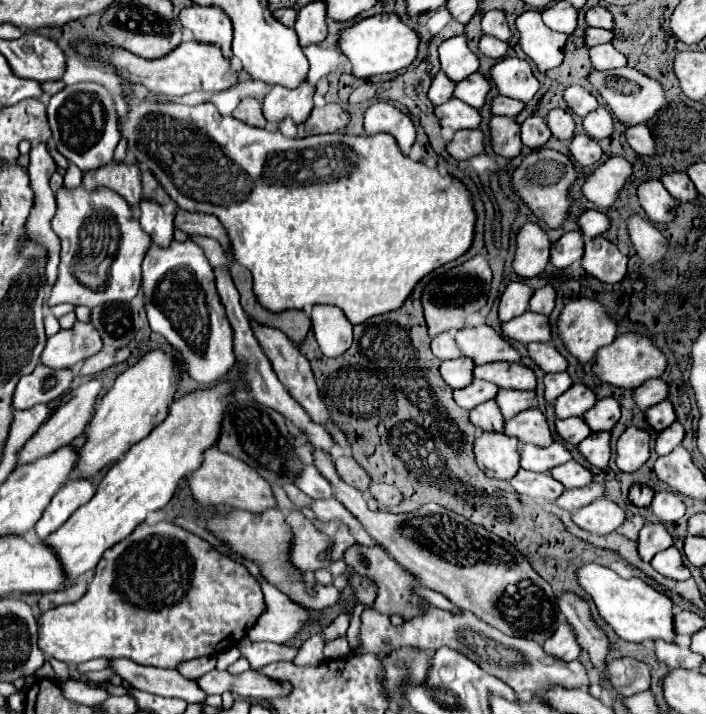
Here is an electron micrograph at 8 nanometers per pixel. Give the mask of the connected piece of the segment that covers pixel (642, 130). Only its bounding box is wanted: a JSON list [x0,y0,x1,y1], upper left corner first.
[626,124,654,154]

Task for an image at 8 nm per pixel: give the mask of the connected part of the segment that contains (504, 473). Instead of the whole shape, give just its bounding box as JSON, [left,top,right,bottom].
[474,434,520,480]

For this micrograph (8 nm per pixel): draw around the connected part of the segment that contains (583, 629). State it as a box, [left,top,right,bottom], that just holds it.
[558,594,608,668]

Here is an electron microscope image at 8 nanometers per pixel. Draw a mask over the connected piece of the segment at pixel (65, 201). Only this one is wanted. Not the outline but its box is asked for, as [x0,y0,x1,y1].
[48,188,150,306]

